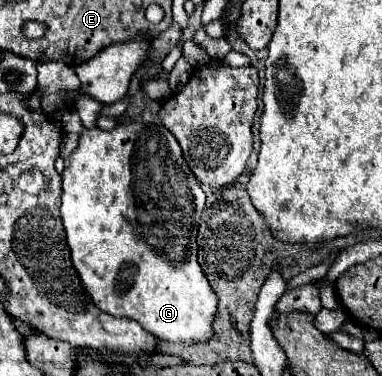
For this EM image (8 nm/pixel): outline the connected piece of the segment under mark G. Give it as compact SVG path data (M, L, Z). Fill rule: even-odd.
M67 111L67 115L63 115L63 129L67 133L77 133L79 135L79 145L77 149L65 159L65 171L63 171L63 197L61 197L61 217L63 217L63 227L67 233L67 243L71 249L71 259L73 265L87 289L87 293L91 295L93 303L105 311L111 313L115 317L129 317L135 319L137 323L141 323L151 335L155 335L157 339L163 341L173 341L173 343L183 343L183 341L203 341L211 335L211 321L217 313L217 295L213 293L213 289L209 287L209 281L205 279L199 263L197 263L197 227L199 227L199 219L201 219L201 211L205 207L205 193L199 185L199 181L195 179L195 175L191 173L191 169L187 167L183 155L181 155L181 147L177 143L177 139L167 131L167 127L163 127L161 123L141 123L141 121L125 121L119 123L115 129L111 131L103 131L99 127L91 127L87 129L83 125L83 121L79 119L77 111Z

